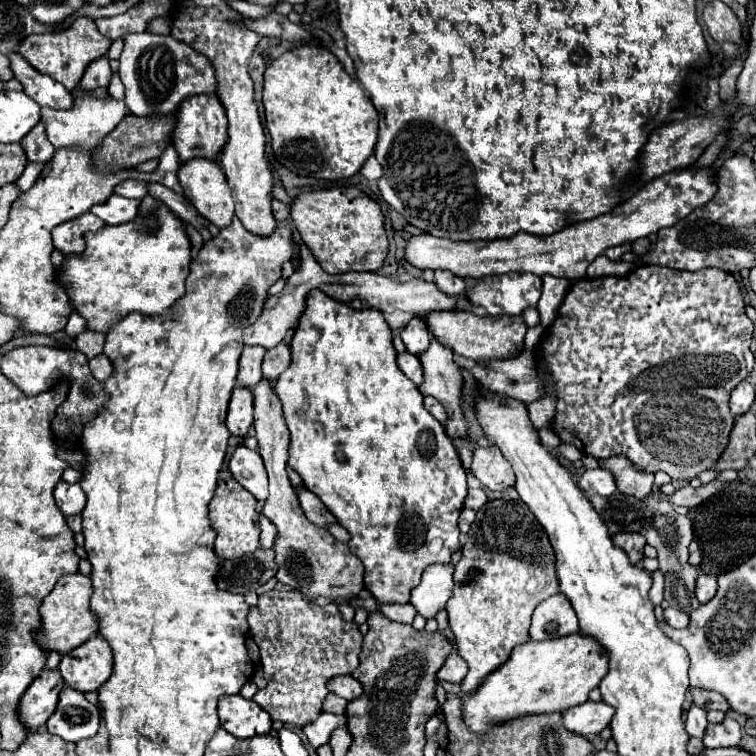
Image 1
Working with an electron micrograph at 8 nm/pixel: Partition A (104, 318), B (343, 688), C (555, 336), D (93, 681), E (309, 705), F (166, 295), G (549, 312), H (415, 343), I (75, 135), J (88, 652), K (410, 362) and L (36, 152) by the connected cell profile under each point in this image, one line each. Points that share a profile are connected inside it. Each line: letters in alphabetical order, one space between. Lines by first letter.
A F
B
C
D J
E
G
H
I
K
L

